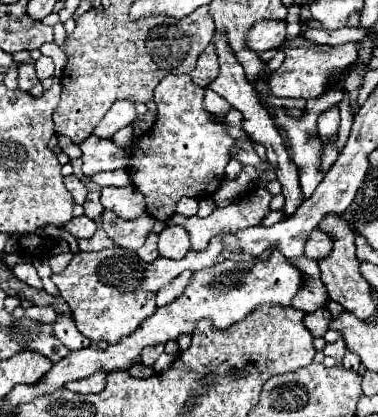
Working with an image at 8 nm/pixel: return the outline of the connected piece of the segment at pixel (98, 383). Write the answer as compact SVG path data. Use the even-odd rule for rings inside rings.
M96 371L96 375L90 375L88 379L78 379L72 383L66 383L66 389L76 393L100 393L106 387L106 371Z

